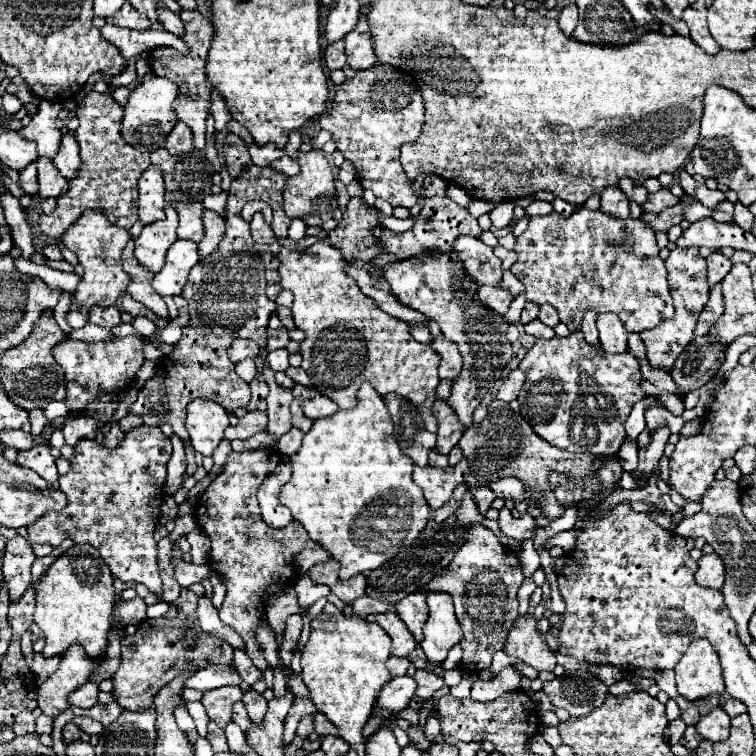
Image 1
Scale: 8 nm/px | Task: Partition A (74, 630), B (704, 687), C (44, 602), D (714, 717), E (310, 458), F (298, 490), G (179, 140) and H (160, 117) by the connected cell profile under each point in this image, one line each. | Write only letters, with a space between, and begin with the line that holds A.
A C
B
D
E F
G
H

